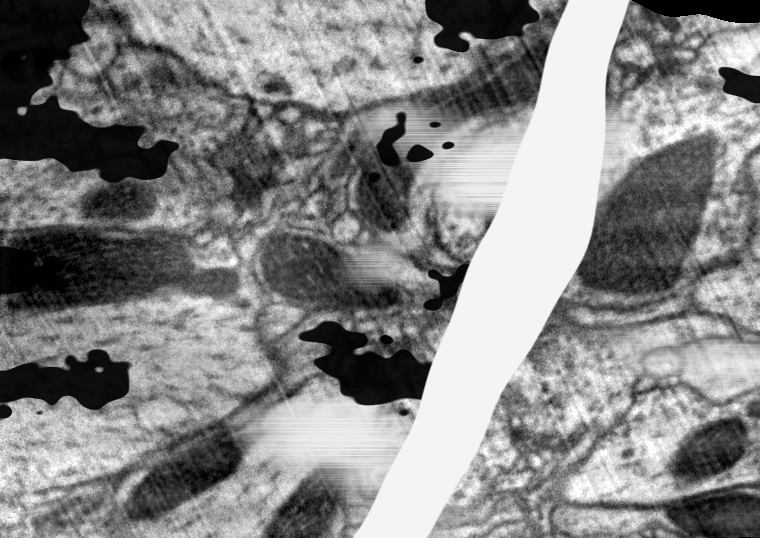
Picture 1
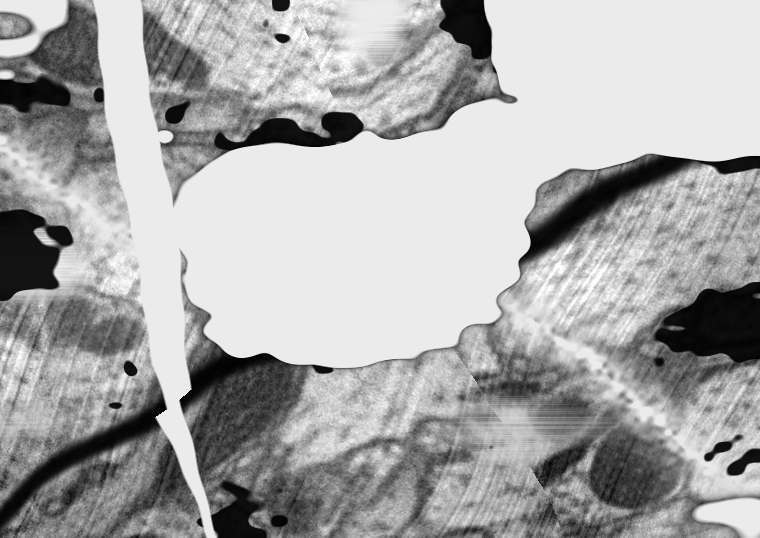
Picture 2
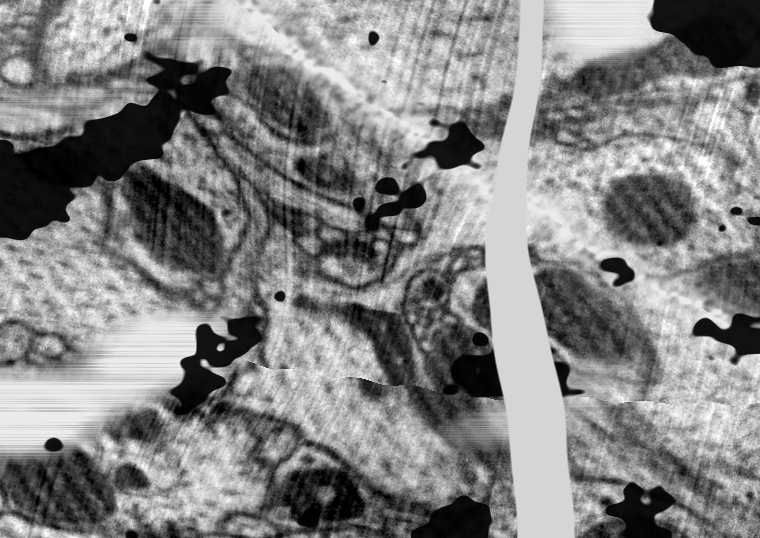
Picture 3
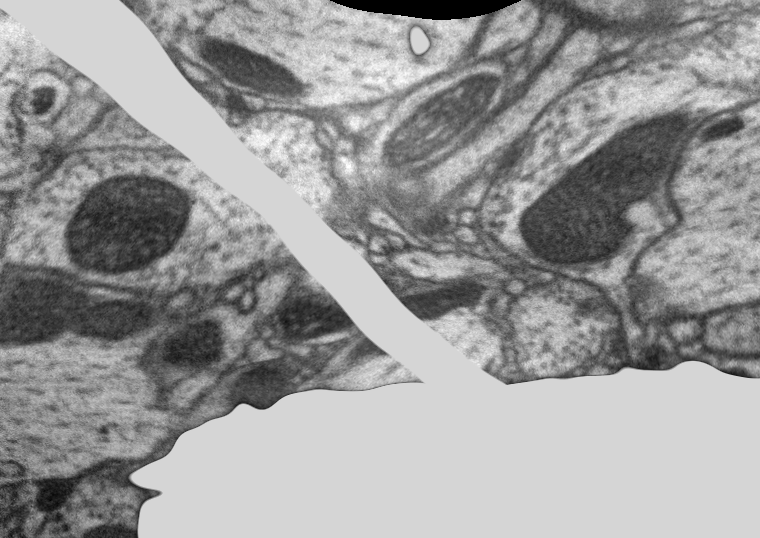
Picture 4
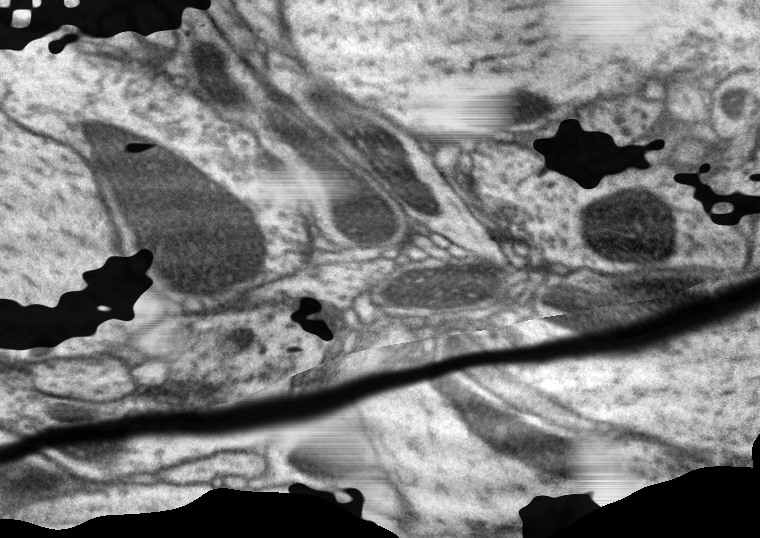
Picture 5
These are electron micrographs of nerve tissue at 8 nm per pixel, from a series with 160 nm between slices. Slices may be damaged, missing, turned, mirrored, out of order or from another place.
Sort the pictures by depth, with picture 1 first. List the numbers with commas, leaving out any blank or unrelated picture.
1, 5, 4, 3, 2

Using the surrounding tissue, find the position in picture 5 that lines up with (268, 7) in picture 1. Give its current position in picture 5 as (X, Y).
(477, 31)

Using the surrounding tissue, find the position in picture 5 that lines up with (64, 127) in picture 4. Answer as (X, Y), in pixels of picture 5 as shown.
(704, 137)

